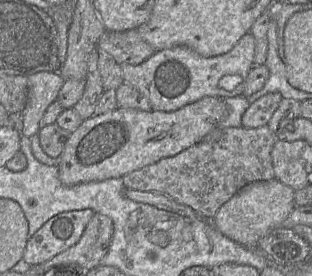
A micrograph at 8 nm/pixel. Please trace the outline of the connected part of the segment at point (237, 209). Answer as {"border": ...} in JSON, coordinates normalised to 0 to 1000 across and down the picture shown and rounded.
{"border":[[[885,645],[798,663],[699,757],[676,808],[708,848],[750,877],[788,899],[817,899],[840,859],[907,815],[946,746],[942,696]]]}

